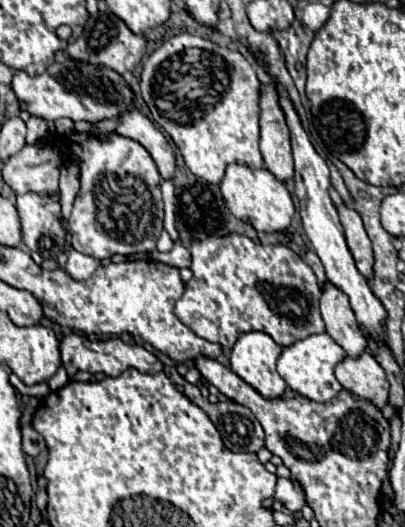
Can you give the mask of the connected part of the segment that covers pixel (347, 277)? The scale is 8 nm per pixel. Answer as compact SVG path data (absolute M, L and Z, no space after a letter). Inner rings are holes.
M279 91L279 103L281 103L281 109L283 109L285 117L287 117L287 125L289 125L289 131L291 131L291 147L293 147L293 159L295 159L293 181L295 181L295 195L299 199L299 215L301 215L301 221L303 221L303 229L305 229L315 253L319 255L319 259L321 259L321 263L325 267L327 279L333 285L337 285L339 289L343 289L343 293L347 293L347 297L351 301L351 309L353 309L361 329L367 335L383 341L385 339L383 321L385 321L387 313L385 313L381 301L373 295L373 291L369 287L369 281L355 267L355 259L353 259L353 255L351 255L351 251L349 251L349 247L345 243L343 227L341 227L337 209L335 209L335 205L331 201L331 195L329 195L329 189L331 189L329 167L327 167L325 159L313 149L307 133L301 127L299 115L297 115L297 111L295 111L293 103L289 101L285 91Z

